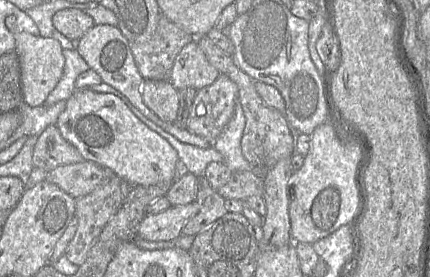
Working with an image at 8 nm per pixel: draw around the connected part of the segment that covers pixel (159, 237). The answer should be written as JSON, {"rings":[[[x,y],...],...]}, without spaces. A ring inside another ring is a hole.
{"rings":[[[194,201],[171,206],[158,214],[147,214],[138,228],[138,236],[148,241],[174,241],[182,234],[182,228],[199,211]]]}

